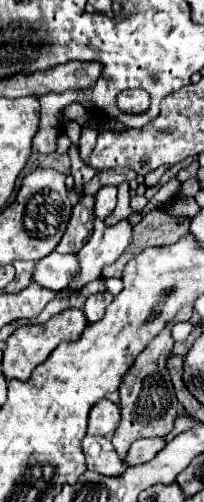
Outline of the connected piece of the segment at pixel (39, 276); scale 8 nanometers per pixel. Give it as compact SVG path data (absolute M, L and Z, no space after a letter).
M52 252L50 256L42 258L36 266L34 280L50 290L62 290L70 284L72 276L80 270L80 262L76 256L64 256L60 252Z

